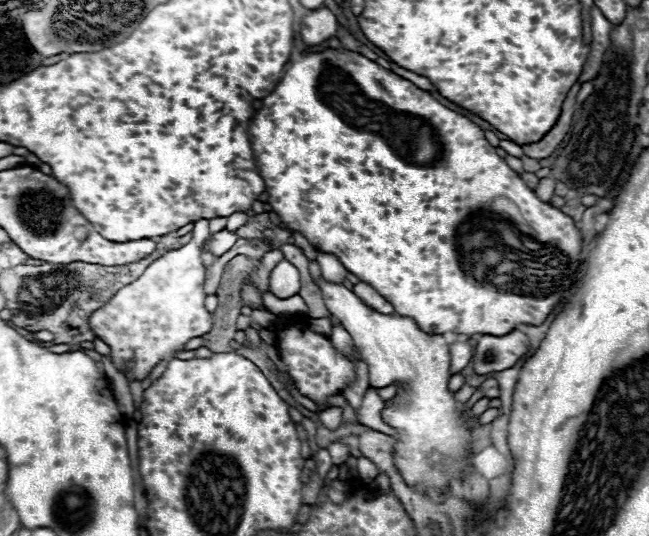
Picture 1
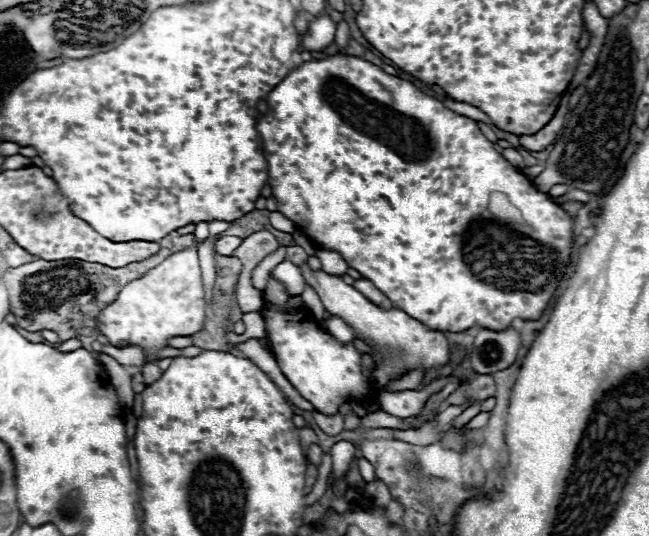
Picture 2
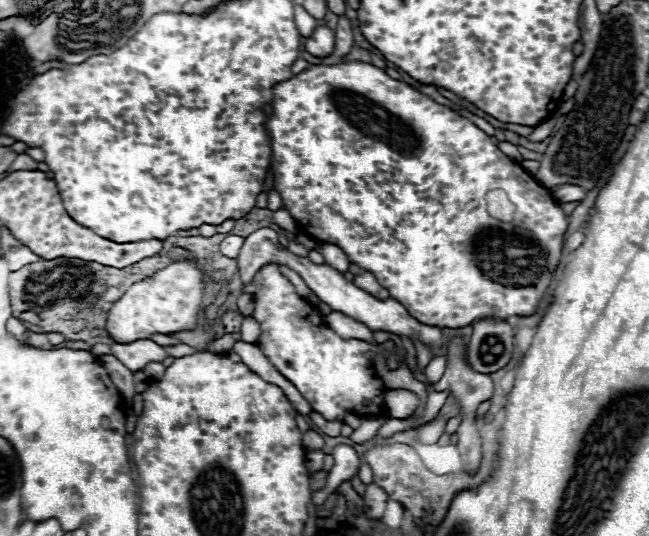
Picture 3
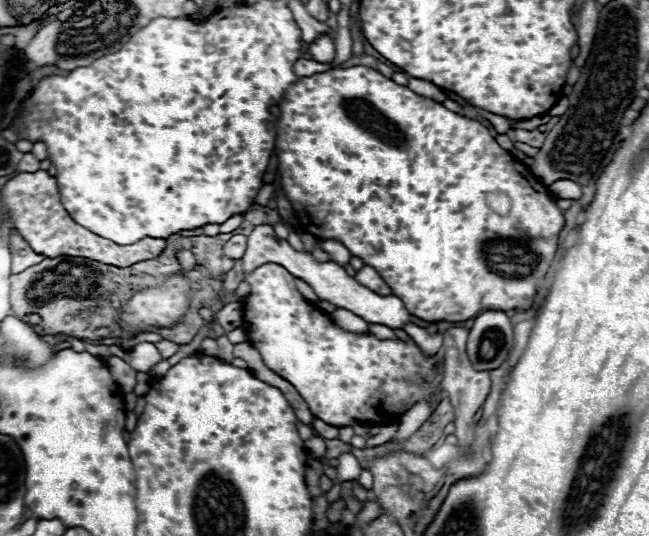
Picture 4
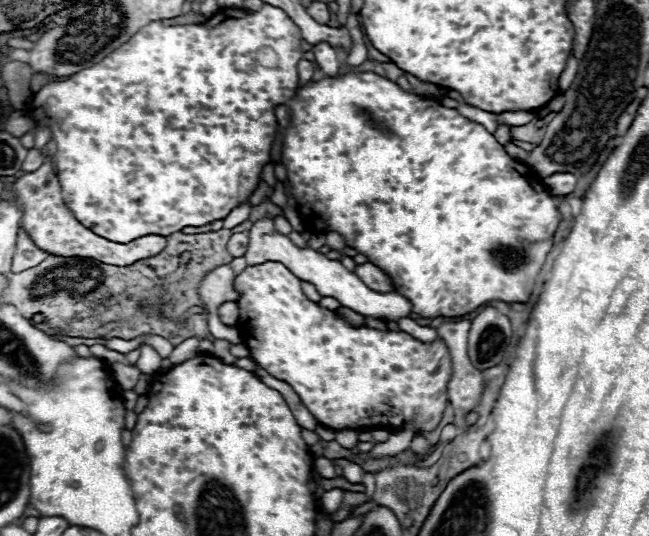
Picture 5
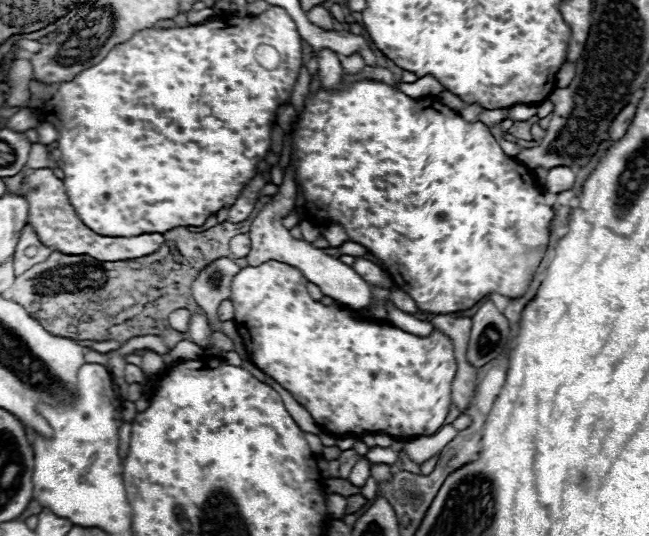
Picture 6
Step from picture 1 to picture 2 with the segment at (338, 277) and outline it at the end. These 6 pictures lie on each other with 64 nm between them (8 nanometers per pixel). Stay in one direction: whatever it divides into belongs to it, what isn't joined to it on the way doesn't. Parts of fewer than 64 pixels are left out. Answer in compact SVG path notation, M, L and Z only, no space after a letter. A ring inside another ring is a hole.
M318 250L316 256L320 258L322 262L322 270L326 270L326 274L338 274L338 276L344 276L348 266L346 262L342 260L342 256L338 252L332 252L332 250Z

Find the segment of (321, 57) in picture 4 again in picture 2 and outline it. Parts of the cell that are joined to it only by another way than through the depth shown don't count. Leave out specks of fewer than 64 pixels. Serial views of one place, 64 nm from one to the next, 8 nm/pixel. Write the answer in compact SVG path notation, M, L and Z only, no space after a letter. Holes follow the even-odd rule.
M328 14L312 16L310 26L302 38L302 44L306 50L318 52L334 42L334 32L336 32L336 24L332 22L332 18Z

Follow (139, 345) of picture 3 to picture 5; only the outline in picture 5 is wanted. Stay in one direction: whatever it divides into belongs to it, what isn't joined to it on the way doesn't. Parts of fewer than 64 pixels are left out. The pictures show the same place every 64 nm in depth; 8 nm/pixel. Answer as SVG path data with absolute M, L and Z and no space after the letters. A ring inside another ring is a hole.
M142 344L138 350L140 350L140 358L138 358L138 362L136 362L136 368L138 368L142 374L154 374L154 372L158 370L162 358L160 358L158 352L156 352L152 346L148 346L148 344Z

